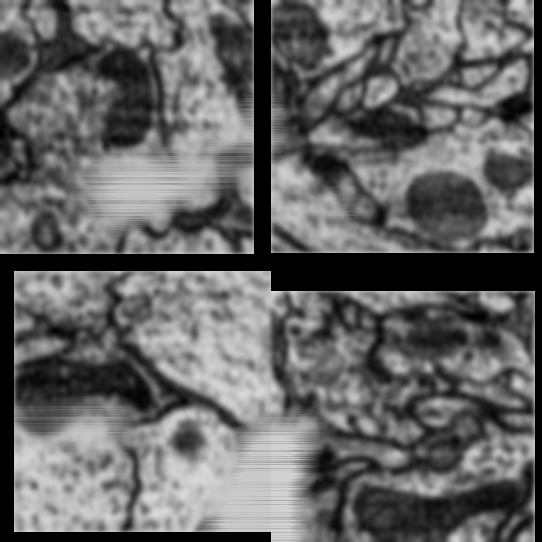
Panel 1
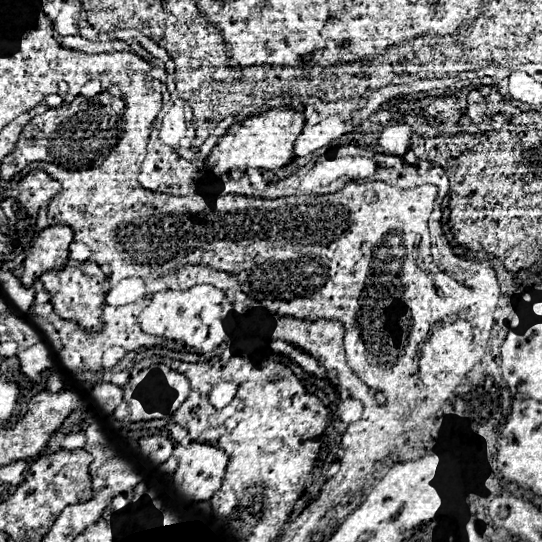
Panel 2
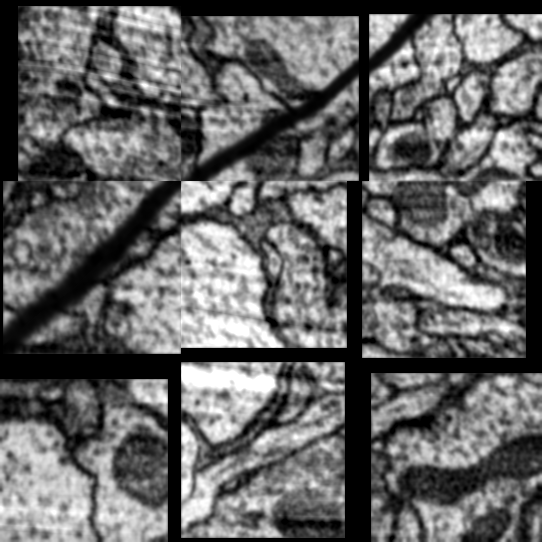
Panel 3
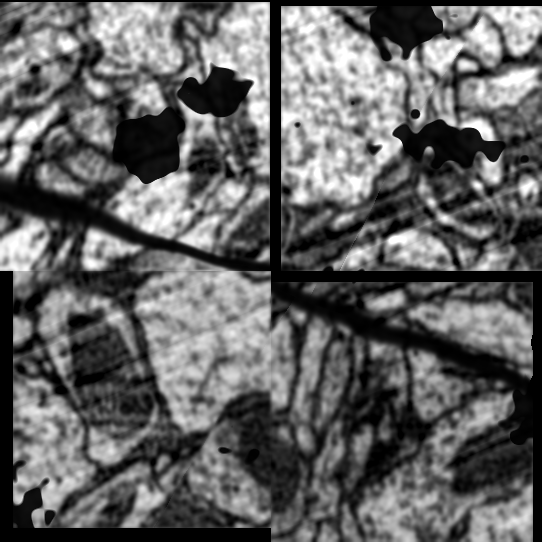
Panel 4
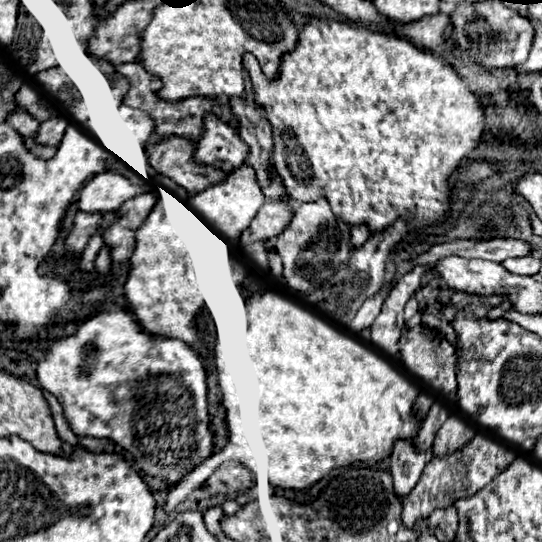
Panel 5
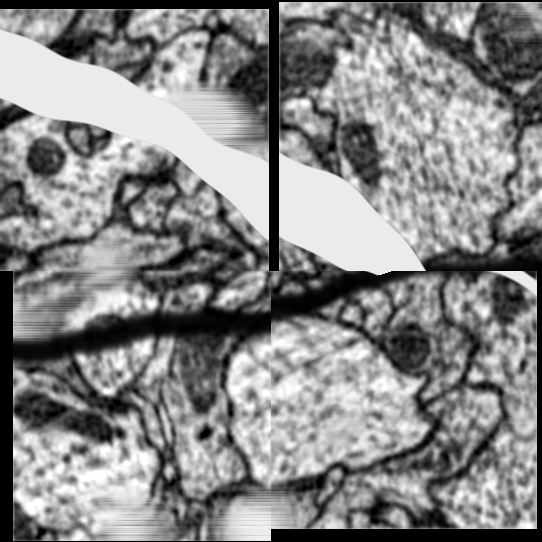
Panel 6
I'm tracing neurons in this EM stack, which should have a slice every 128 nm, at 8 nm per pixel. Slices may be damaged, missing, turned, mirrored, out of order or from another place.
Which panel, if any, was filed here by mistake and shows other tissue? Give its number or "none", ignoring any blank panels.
2

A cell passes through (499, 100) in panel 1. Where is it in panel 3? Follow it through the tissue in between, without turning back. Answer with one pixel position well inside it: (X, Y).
(513, 90)

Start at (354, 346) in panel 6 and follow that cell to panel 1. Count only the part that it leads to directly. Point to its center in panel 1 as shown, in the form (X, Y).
(213, 314)

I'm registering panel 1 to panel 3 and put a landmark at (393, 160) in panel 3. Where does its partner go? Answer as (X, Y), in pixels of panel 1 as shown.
(385, 145)

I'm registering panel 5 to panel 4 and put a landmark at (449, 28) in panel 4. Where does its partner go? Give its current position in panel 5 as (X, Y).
(499, 6)

